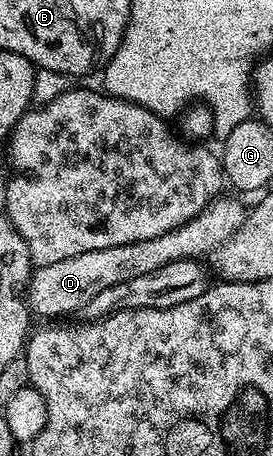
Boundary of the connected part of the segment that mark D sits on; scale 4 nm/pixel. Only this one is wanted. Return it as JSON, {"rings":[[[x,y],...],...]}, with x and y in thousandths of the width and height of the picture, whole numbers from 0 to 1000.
{"rings":[[[824,434],[780,436],[700,485],[659,489],[641,502],[582,520],[553,520],[553,529],[495,529],[396,546],[333,548],[326,555],[297,555],[282,564],[209,572],[190,581],[136,586],[110,601],[99,623],[99,662],[110,680],[150,695],[253,695],[264,693],[253,691],[260,686],[293,684],[319,660],[333,660],[337,651],[396,627],[480,616],[524,599],[553,599],[597,581],[626,581],[626,572],[736,572],[777,561],[784,550],[802,548],[883,500],[905,469],[905,454],[875,439]]]}

